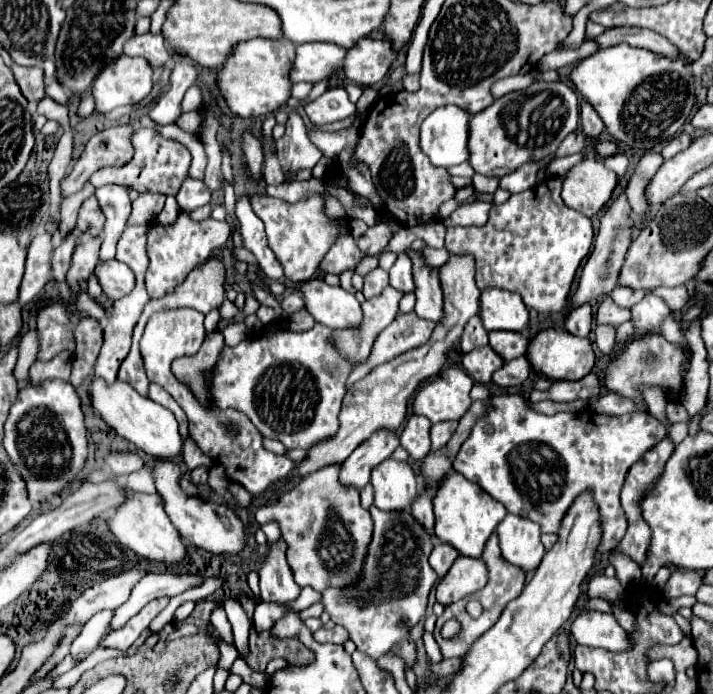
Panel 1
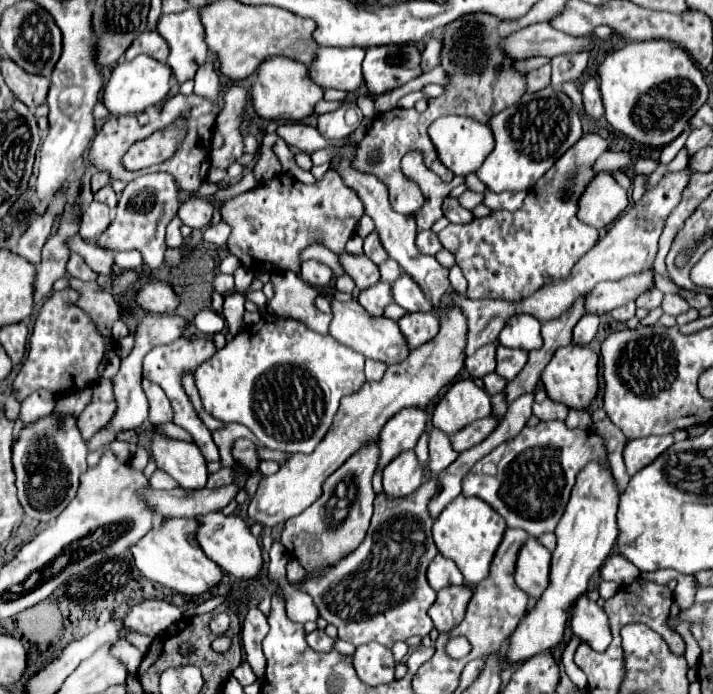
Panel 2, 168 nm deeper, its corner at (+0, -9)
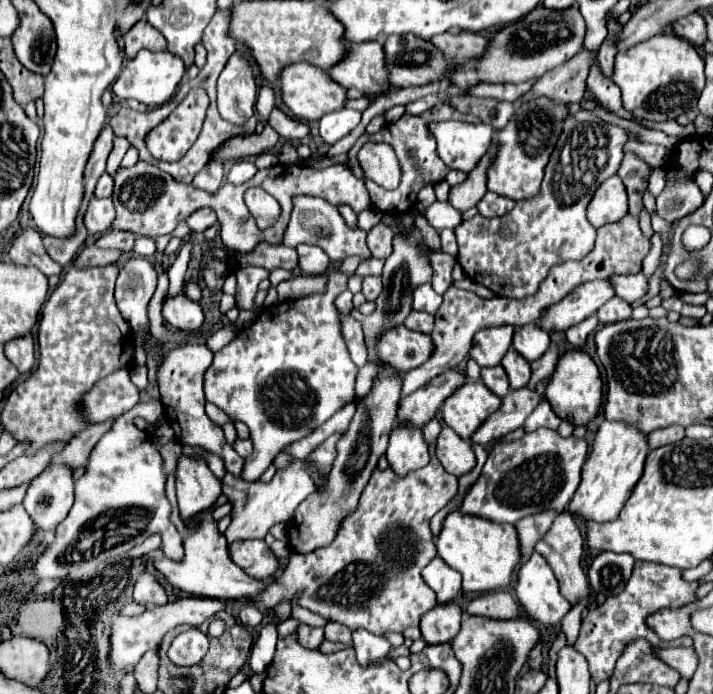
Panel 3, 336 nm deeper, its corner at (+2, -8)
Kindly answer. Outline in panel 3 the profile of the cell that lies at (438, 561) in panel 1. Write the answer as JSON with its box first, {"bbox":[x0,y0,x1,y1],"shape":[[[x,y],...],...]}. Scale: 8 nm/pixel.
{"bbox":[422,557,460,605],"shape":[[[434,557],[422,571],[422,579],[436,593],[436,601],[440,605],[448,605],[460,593],[460,573],[450,569],[440,557]]]}

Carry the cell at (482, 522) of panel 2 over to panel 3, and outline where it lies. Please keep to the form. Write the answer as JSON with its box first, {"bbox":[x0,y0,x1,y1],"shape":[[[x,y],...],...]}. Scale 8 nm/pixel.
{"bbox":[436,511,522,593],"shape":[[[458,511],[446,517],[436,547],[438,555],[462,573],[462,589],[470,593],[508,589],[512,585],[512,571],[522,557],[514,525],[492,525],[492,521],[482,521],[480,517],[474,521],[474,517],[462,517]]]}

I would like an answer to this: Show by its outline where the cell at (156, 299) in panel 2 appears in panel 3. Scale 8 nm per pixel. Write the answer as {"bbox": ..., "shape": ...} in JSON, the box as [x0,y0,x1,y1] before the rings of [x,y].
{"bbox":[162,295,204,333],"shape":[[[184,295],[172,297],[164,301],[164,309],[162,309],[164,319],[172,325],[178,327],[186,333],[196,333],[200,331],[202,323],[204,323],[204,313],[202,307],[196,301],[186,299]]]}

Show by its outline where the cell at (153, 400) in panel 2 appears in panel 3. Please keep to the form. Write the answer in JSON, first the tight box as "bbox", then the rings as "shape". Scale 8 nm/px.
{"bbox":[130,365,148,391],"shape":[[[146,365],[132,367],[132,369],[130,369],[130,379],[132,379],[132,383],[134,383],[140,391],[144,391],[144,389],[146,389],[146,383],[148,383],[148,369],[146,369]]]}

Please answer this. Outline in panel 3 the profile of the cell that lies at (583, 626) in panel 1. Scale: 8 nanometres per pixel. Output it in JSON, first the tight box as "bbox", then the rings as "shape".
{"bbox":[534,513,590,605],"shape":[[[560,513],[554,521],[554,525],[548,529],[546,535],[542,535],[538,539],[538,543],[534,545],[534,551],[540,553],[546,563],[552,567],[558,583],[560,583],[560,591],[562,595],[574,605],[578,599],[586,597],[590,593],[590,587],[588,587],[588,576],[583,570],[580,564],[580,557],[582,557],[582,545],[584,545],[584,537],[578,529],[578,525],[574,523],[572,515],[570,513]]]}

